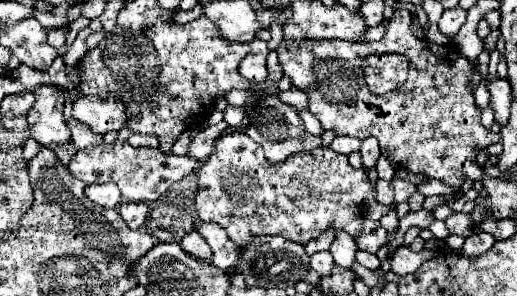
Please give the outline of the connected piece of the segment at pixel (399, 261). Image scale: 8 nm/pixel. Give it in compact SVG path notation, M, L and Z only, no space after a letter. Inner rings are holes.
M401 246L390 259L390 270L401 277L405 277L413 274L413 272L421 266L421 262L425 262L425 260L429 260L429 258L433 258L433 256L435 256L435 252L431 252L431 250L413 252L411 248Z

